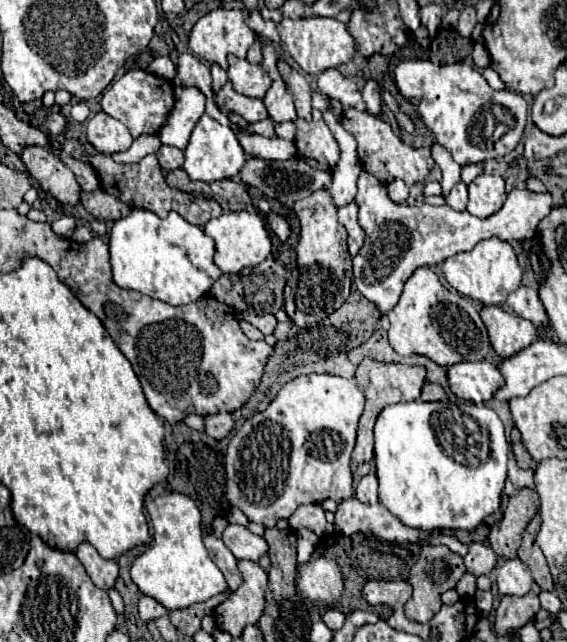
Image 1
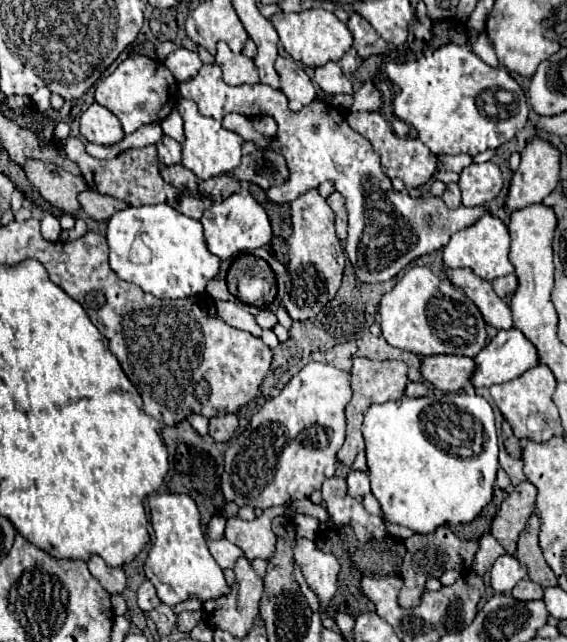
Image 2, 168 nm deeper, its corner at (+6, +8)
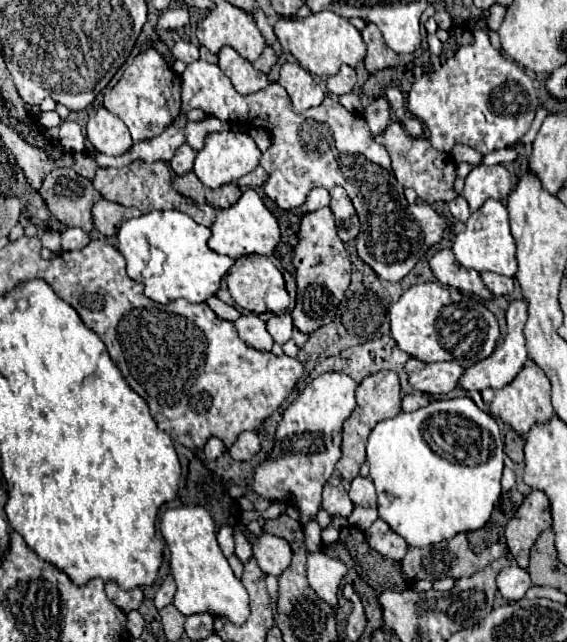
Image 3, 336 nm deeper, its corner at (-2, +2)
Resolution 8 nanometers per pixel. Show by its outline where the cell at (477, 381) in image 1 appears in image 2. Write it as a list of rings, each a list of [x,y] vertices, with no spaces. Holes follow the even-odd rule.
[[[433,355],[425,357],[421,363],[423,379],[433,383],[441,391],[461,391],[471,383],[471,375],[475,373],[475,359],[467,359],[463,355]]]

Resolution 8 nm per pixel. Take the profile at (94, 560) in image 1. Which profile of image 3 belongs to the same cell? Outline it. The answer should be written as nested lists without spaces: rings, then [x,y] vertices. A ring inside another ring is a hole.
[[[105,583],[105,593],[107,593],[109,601],[113,601],[119,609],[123,609],[123,613],[139,609],[139,605],[143,601],[143,591],[139,587],[133,591],[123,591],[115,583]]]

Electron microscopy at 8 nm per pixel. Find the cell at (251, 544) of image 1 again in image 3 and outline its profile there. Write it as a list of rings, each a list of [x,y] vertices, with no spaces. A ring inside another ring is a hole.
[[[247,533],[247,537],[253,543],[253,555],[265,575],[279,577],[289,567],[293,553],[283,537],[275,537],[269,533],[261,533],[259,537]]]

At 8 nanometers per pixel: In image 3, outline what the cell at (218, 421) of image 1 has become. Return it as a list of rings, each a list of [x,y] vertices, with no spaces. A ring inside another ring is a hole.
[[[245,431],[239,435],[235,445],[229,449],[229,455],[237,461],[251,461],[251,457],[257,455],[259,451],[261,451],[261,443],[259,443],[257,433]]]

